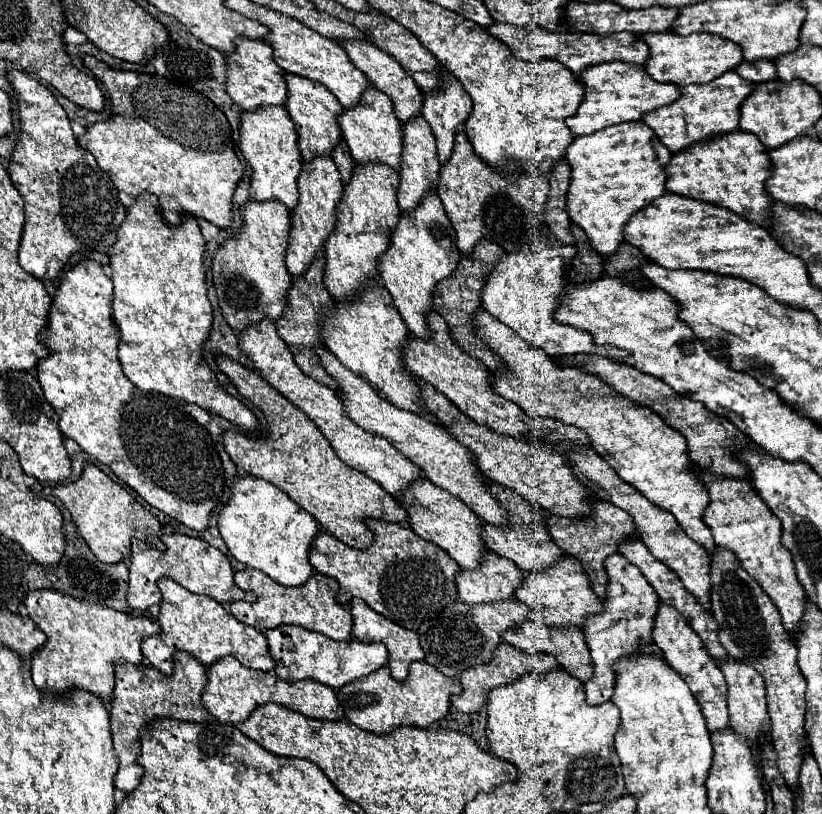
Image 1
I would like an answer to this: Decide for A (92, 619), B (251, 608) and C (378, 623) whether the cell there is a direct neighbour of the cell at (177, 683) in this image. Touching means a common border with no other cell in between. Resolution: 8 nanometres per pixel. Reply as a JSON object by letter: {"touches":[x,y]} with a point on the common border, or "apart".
{"A":{"touches":[114,673]},"B":"apart","C":"apart"}

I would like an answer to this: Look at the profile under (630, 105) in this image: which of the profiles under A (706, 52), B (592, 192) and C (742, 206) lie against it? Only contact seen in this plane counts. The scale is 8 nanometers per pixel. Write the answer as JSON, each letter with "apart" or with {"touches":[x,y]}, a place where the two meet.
{"A":{"touches":[657,80]},"B":{"touches":[608,126]},"C":"apart"}

